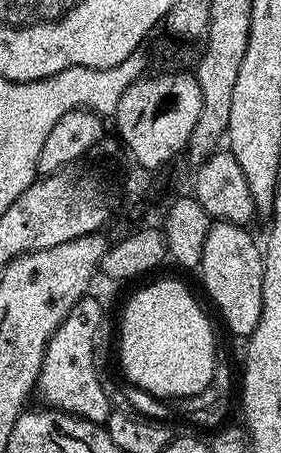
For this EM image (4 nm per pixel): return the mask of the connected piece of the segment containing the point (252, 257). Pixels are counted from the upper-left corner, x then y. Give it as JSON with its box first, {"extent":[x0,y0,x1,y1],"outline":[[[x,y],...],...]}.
{"extent":[199,221,265,340],"outline":[[[214,221],[207,232],[207,240],[203,240],[203,256],[199,267],[201,282],[210,300],[217,305],[226,328],[238,334],[241,340],[248,339],[255,332],[255,324],[259,324],[259,316],[263,312],[265,255],[259,242],[257,246],[249,232],[244,226]]]}

